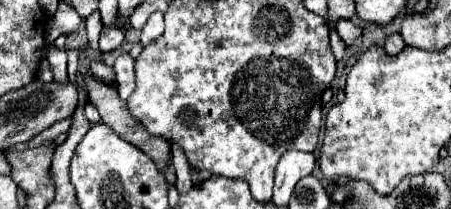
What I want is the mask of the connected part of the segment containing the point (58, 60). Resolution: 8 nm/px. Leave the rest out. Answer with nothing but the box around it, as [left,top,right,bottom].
[45,48,67,82]

